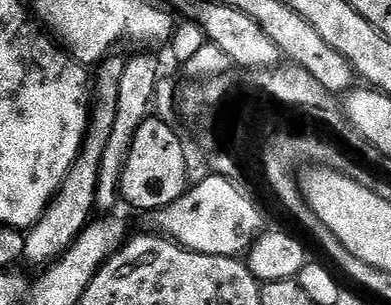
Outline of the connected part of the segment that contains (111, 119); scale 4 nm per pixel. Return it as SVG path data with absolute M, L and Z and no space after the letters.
M105 60L95 70L95 97L91 102L91 117L89 129L85 132L85 143L81 146L75 164L67 172L57 195L49 201L49 206L43 212L41 219L35 225L24 231L26 263L48 267L49 263L56 262L67 248L84 232L95 212L96 185L99 184L100 160L106 151L108 137L111 136L112 125L115 124L117 97L120 92L120 77L123 76L125 62Z

